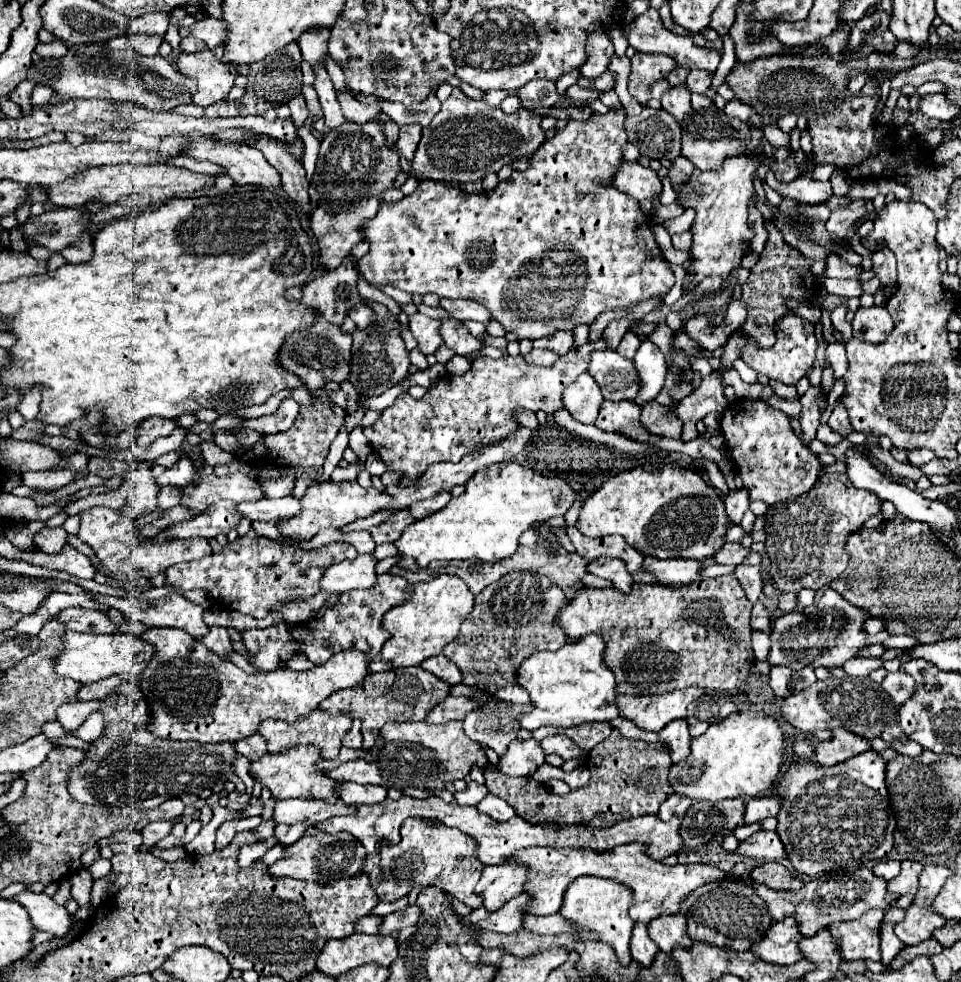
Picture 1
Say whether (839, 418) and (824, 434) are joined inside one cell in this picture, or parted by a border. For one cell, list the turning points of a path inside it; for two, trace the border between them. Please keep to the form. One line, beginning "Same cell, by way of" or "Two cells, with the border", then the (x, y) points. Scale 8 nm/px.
Two cells, with the border (827, 424), (829, 424), (829, 426), (835, 432), (845, 437)

